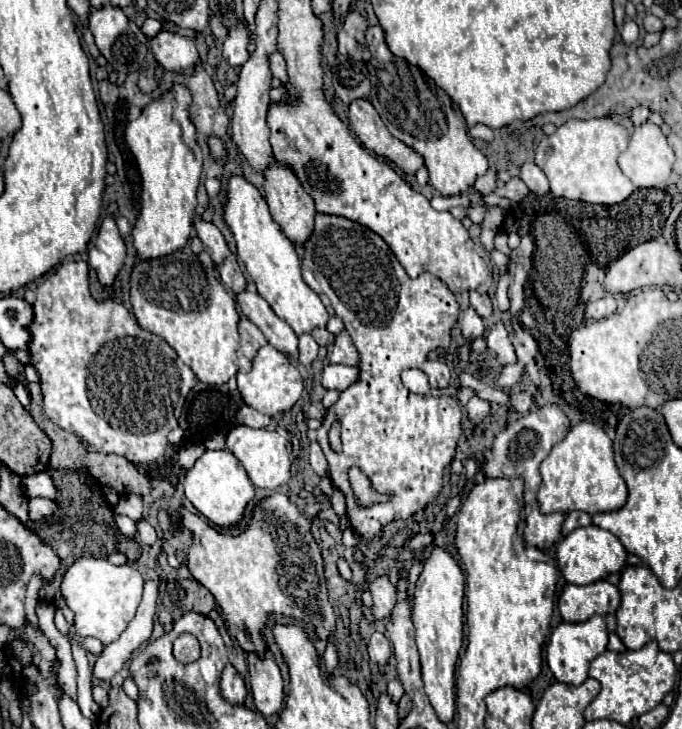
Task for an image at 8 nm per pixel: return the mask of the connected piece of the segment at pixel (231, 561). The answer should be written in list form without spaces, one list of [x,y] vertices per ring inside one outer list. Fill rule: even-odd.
[[[273,493],[261,499],[253,507],[251,523],[239,535],[227,535],[211,527],[207,519],[203,519],[201,515],[191,513],[187,507],[179,509],[179,527],[191,531],[191,545],[187,551],[187,569],[201,585],[205,585],[213,593],[223,617],[227,619],[229,633],[235,635],[235,639],[245,651],[257,649],[257,653],[261,653],[261,649],[267,647],[263,639],[263,627],[269,613],[305,621],[313,629],[315,639],[333,639],[335,613],[333,613],[333,605],[329,603],[329,595],[325,587],[319,545],[315,537],[311,535],[311,523],[315,515],[317,515],[315,505],[307,505],[305,513],[301,513],[301,509],[295,503],[291,503],[285,493]]]

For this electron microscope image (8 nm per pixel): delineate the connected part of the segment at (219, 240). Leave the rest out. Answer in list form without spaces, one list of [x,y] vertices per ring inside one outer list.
[[[201,217],[195,219],[195,229],[197,229],[199,239],[203,241],[203,249],[211,255],[213,263],[221,265],[225,261],[225,257],[231,253],[225,239],[223,239],[223,235],[221,235],[221,231],[213,223],[203,221]]]

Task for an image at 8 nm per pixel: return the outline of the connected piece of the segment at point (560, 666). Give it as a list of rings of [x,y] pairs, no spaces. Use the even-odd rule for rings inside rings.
[[[595,615],[583,623],[559,623],[547,641],[547,663],[555,679],[567,685],[581,685],[587,679],[589,663],[607,649],[607,627],[601,615]]]

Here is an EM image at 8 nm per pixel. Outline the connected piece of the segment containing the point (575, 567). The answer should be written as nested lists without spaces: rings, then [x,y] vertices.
[[[597,525],[579,527],[571,531],[567,537],[563,537],[557,545],[557,565],[563,577],[575,585],[587,585],[599,579],[607,579],[607,575],[611,573],[619,573],[625,567],[625,559],[627,559],[627,551],[621,545],[621,541],[613,533]]]

